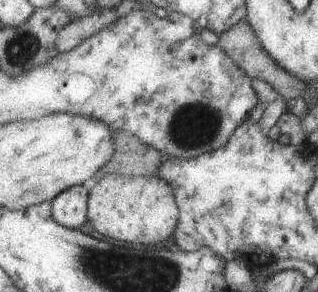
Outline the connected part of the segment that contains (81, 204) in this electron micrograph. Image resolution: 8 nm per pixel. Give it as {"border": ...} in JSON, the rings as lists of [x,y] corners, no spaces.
{"border":[[[85,184],[72,187],[52,201],[52,217],[64,227],[78,229],[88,219],[90,191]]]}

